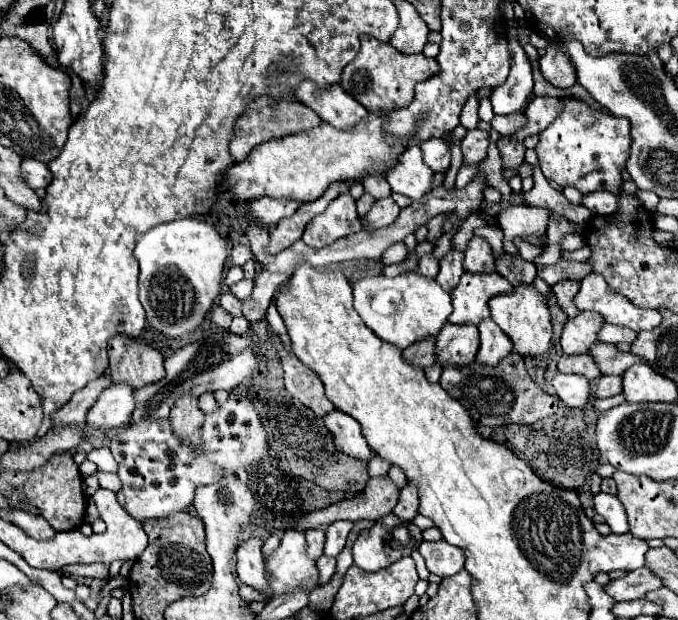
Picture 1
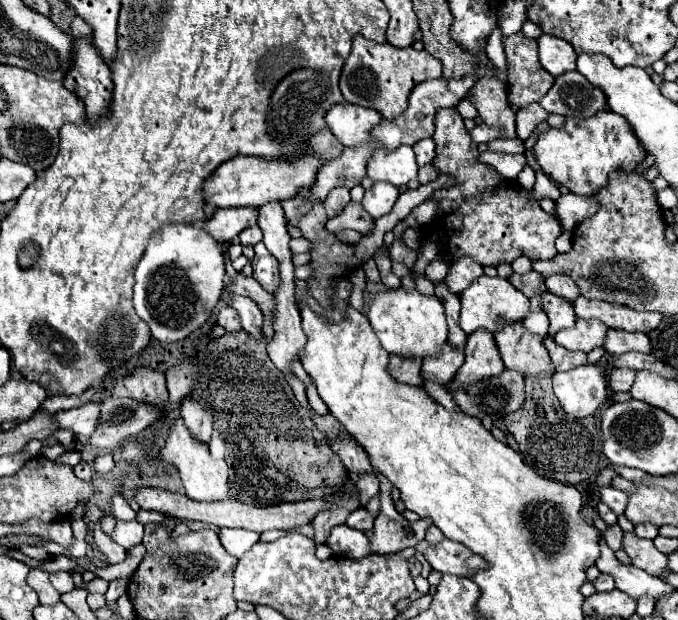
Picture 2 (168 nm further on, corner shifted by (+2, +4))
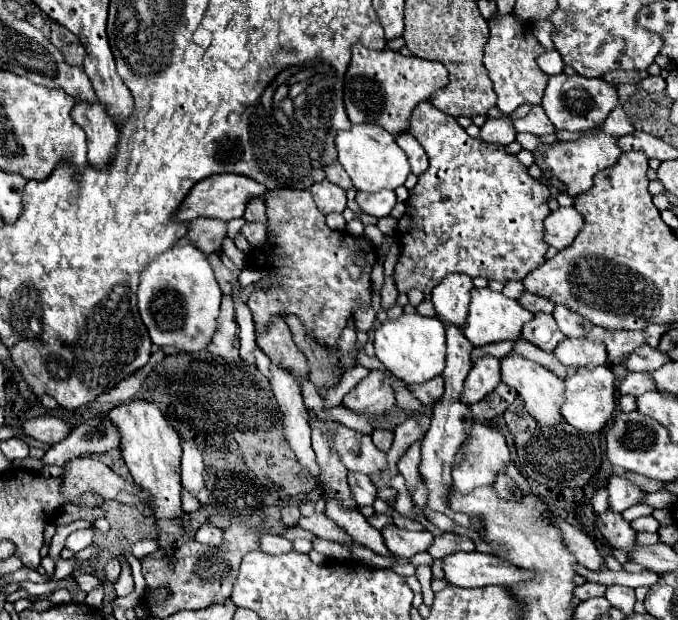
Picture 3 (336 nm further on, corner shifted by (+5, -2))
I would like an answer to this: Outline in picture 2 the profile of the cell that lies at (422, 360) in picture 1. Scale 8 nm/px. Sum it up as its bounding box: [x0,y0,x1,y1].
[388,354,424,386]

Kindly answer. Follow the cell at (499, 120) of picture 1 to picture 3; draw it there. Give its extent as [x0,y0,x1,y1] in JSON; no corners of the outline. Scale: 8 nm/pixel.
[513,106,555,136]

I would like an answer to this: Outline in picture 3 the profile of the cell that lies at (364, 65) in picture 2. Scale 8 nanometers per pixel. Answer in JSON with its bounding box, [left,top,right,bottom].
[345,44,449,136]

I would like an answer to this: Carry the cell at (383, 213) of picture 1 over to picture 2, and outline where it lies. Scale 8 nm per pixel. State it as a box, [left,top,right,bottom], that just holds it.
[364,182,398,218]

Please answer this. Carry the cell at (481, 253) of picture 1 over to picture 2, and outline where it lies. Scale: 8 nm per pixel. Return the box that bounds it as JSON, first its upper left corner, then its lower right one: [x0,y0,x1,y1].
[446,256,484,294]

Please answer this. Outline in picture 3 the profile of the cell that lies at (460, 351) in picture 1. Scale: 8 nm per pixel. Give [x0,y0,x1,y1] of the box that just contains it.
[409,376,443,406]

